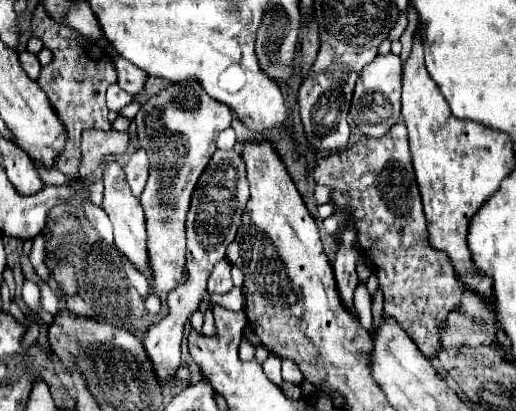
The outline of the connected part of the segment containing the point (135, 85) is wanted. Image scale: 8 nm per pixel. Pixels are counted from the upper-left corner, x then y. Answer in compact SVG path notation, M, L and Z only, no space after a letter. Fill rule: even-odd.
M115 57L115 71L117 71L117 85L127 93L135 95L143 89L147 73L139 71L139 67L135 67L133 63L127 63L127 59Z

